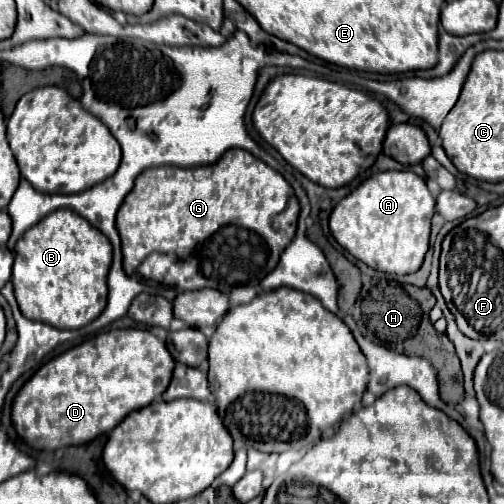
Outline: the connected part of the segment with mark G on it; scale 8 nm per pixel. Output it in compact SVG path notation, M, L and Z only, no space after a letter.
M230 149L224 157L206 167L152 167L138 175L134 191L128 193L118 211L118 233L122 237L124 269L142 279L172 285L182 291L212 287L230 293L234 287L260 285L274 271L280 253L296 235L300 203L290 183L264 161L244 149Z

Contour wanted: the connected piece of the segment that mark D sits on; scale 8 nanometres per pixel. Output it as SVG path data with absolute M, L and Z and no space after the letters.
M150 329L106 331L42 365L16 395L12 421L36 449L88 443L112 431L128 413L160 399L172 381L174 367L166 341Z

